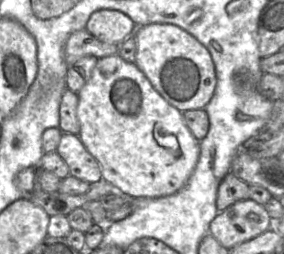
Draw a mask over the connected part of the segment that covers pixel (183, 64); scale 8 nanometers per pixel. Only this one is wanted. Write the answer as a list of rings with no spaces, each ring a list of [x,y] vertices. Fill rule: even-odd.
[[[153,23],[137,26],[132,36],[137,44],[135,64],[169,104],[182,113],[188,110],[204,109],[208,105],[217,85],[215,65],[207,48],[193,35],[173,24]]]

